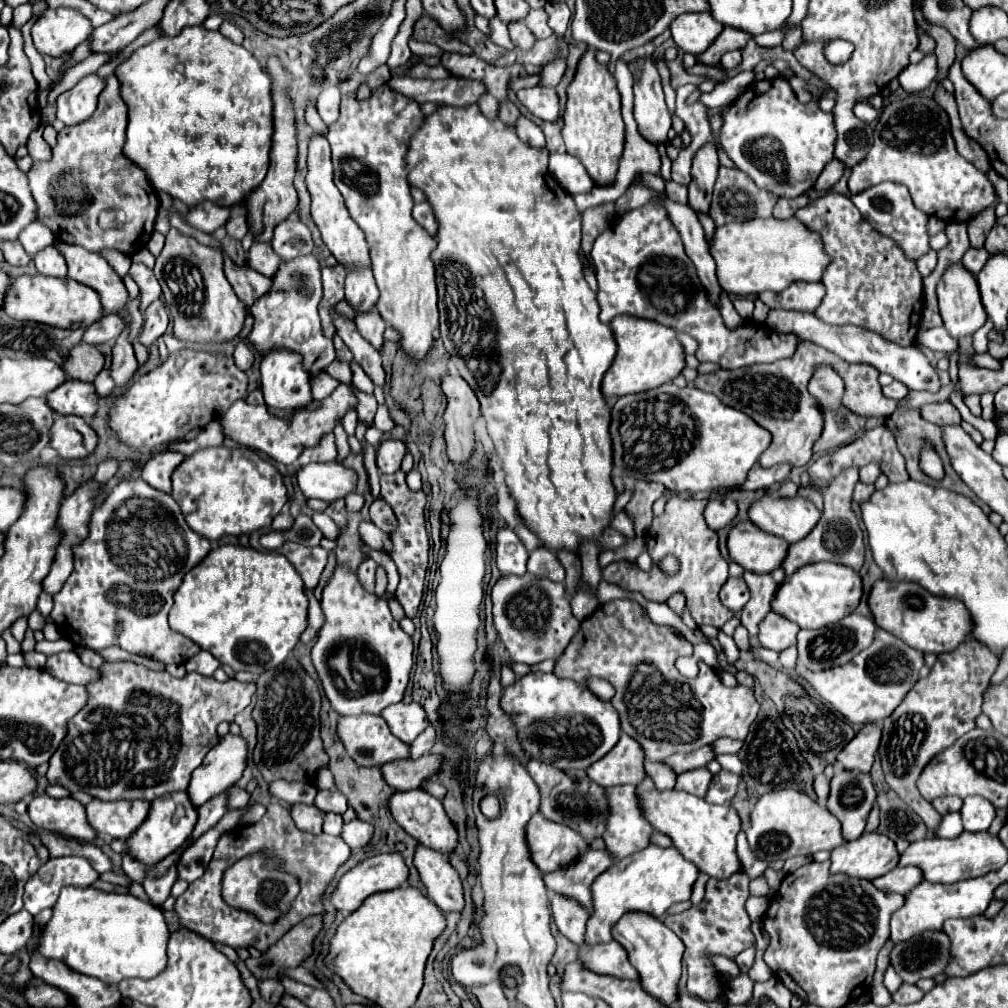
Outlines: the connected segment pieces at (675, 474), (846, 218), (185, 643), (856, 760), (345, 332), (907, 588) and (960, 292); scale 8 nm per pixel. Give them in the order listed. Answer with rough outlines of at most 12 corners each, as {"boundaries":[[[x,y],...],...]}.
{"boundaries":[[[699,388],[611,412],[627,480],[711,492],[747,480],[771,436]],[[849,196],[795,212],[831,258],[817,318],[915,342],[923,280]],[[123,480],[93,510],[51,620],[75,646],[167,666],[211,542],[171,494]],[[865,724],[839,752],[849,770],[869,772],[881,726]],[[333,316],[345,346],[375,386],[385,386],[381,354],[353,322]],[[879,578],[867,604],[879,628],[923,654],[969,636],[959,600]],[[961,264],[937,284],[943,326],[955,340],[989,318],[975,276]]]}

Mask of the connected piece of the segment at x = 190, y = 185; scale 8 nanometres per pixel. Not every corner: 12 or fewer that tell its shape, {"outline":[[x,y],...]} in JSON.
{"outline":[[183,28],[115,72],[123,152],[189,208],[261,184],[271,78]]}

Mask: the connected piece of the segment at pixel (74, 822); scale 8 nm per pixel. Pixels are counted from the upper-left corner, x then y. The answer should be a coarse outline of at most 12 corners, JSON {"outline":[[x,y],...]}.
{"outline":[[35,796],[29,818],[39,830],[93,842],[85,806],[75,798]]}

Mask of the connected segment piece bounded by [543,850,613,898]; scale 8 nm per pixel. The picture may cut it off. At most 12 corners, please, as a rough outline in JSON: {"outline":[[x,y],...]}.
{"outline":[[587,850],[569,868],[543,874],[561,896],[591,896],[591,882],[613,864]]}

